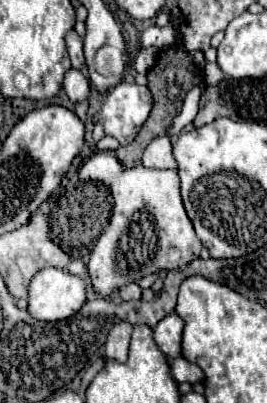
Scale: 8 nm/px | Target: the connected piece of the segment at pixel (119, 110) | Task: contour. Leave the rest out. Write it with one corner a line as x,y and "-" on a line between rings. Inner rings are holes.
118,83
108,91
102,103
102,125
106,135
118,139
120,145
128,145
148,119
152,109
152,95
148,87
136,83

